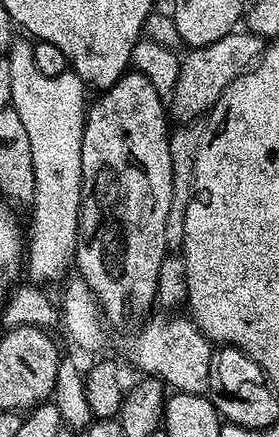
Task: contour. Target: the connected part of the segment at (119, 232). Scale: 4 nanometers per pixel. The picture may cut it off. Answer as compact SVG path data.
M136 70L126 71L125 75L120 76L113 85L109 88L104 89L100 93L101 96L97 101L92 101L91 107L88 109L86 118L85 118L85 129L83 130L83 186L81 187L81 213L79 214L79 224L77 225L77 250L75 253L75 268L78 268L80 279L84 280L85 285L91 289L93 296L97 300L97 303L104 315L108 317L110 321L114 320L115 323L121 324L125 320L125 316L141 316L144 317L146 313L150 311L149 307L154 307L156 298L157 298L157 279L159 278L159 266L165 261L167 255L167 245L165 242L165 223L167 222L167 210L171 210L171 198L173 197L173 167L171 166L171 150L169 149L169 133L171 131L171 120L167 115L167 104L163 101L162 93L155 90L155 86L149 81L143 73Z

